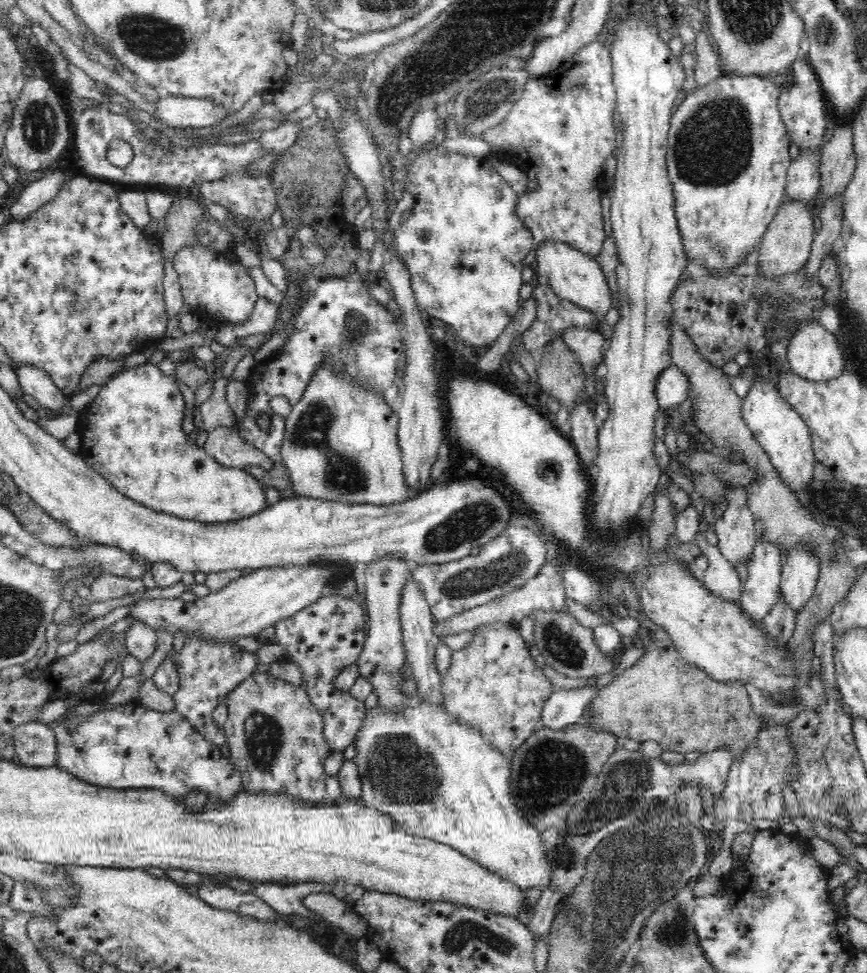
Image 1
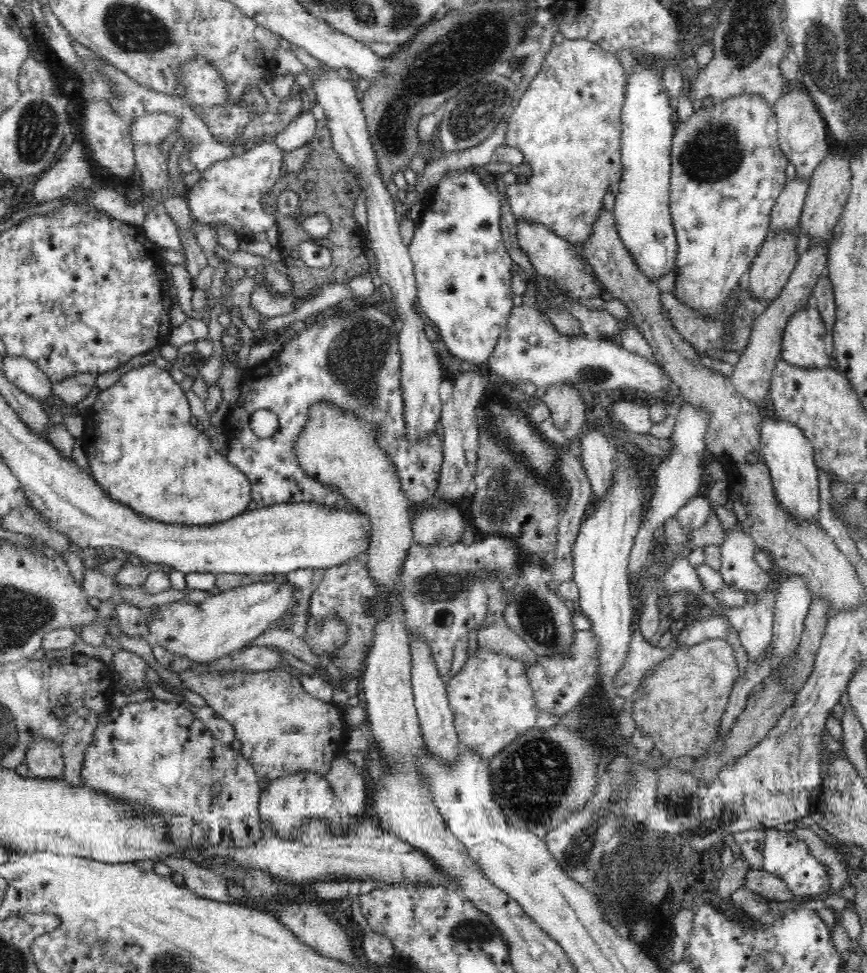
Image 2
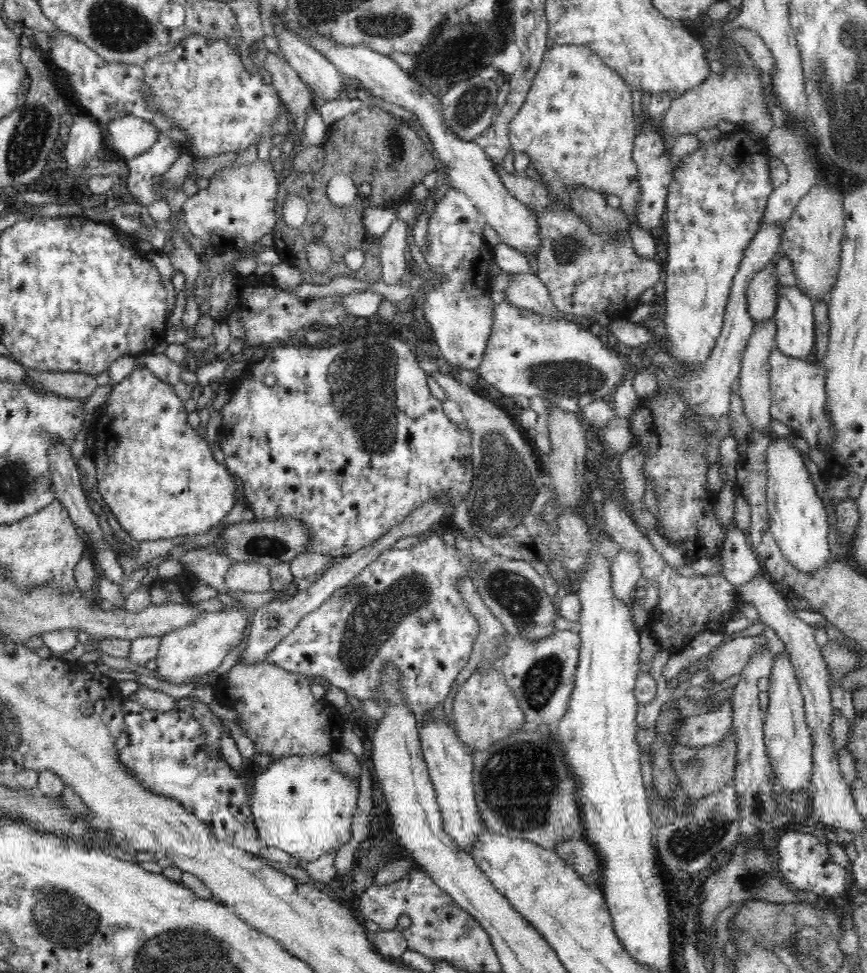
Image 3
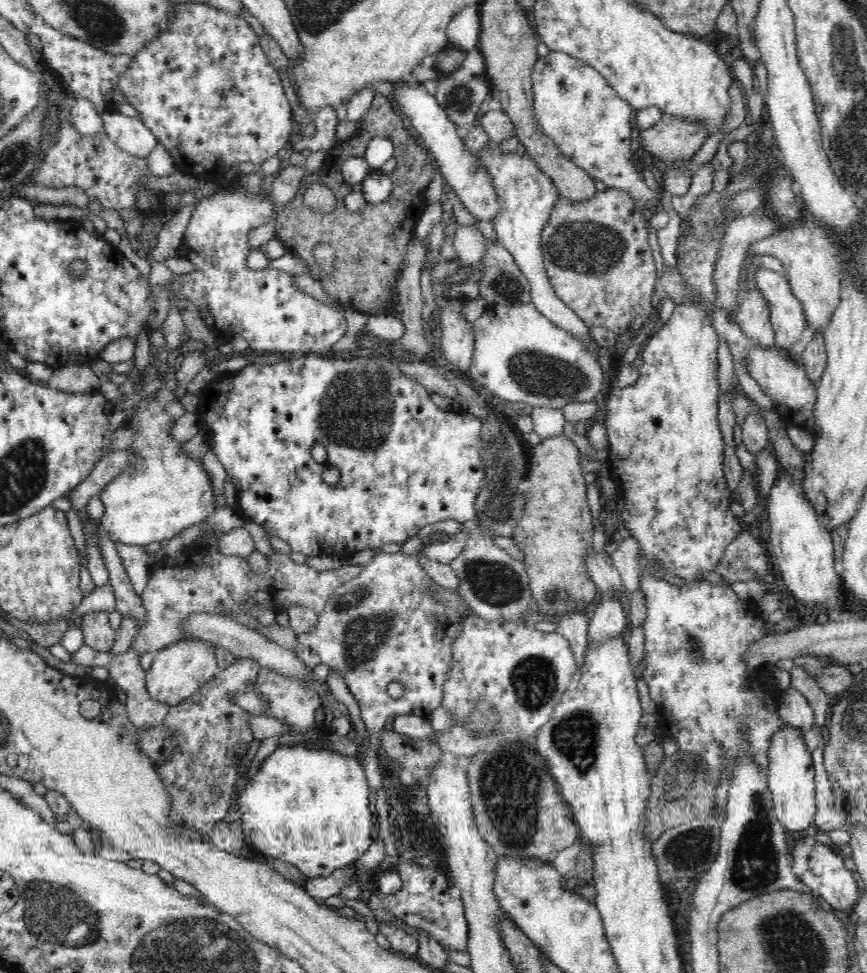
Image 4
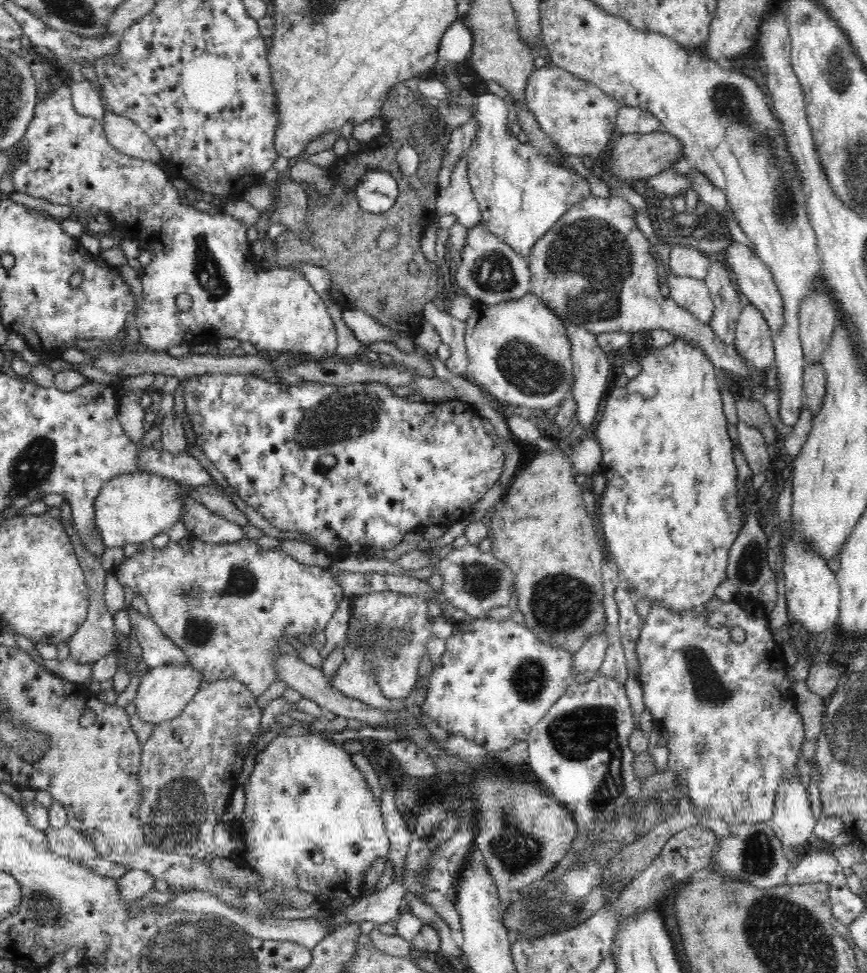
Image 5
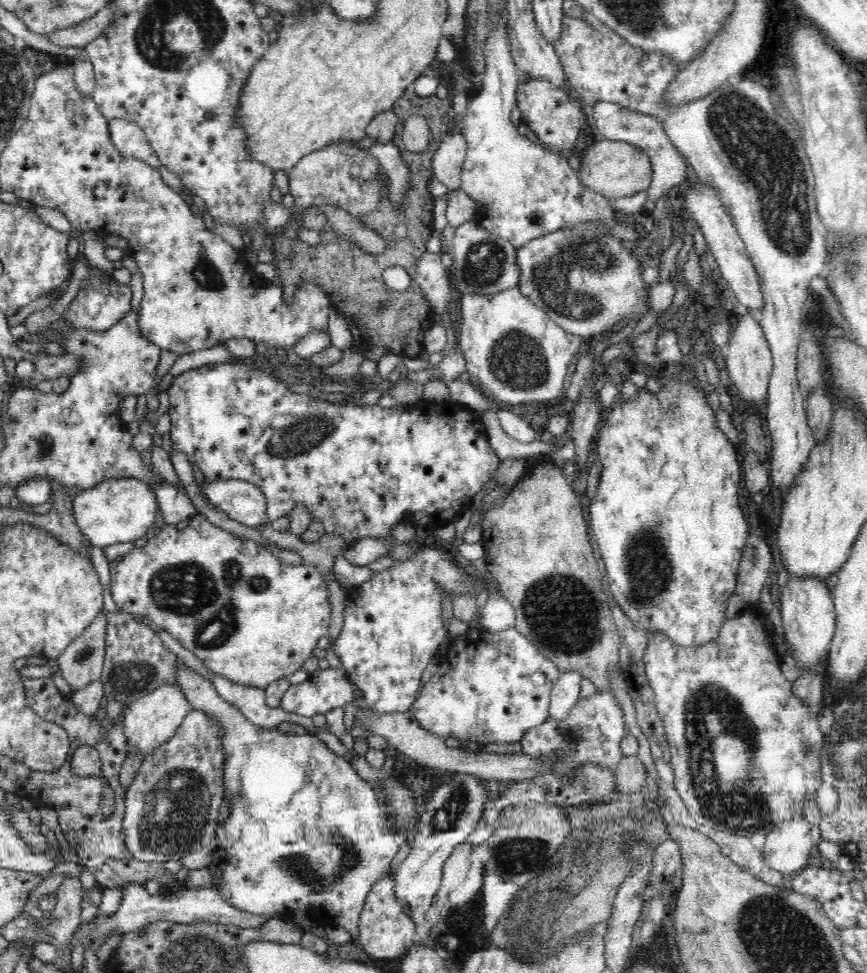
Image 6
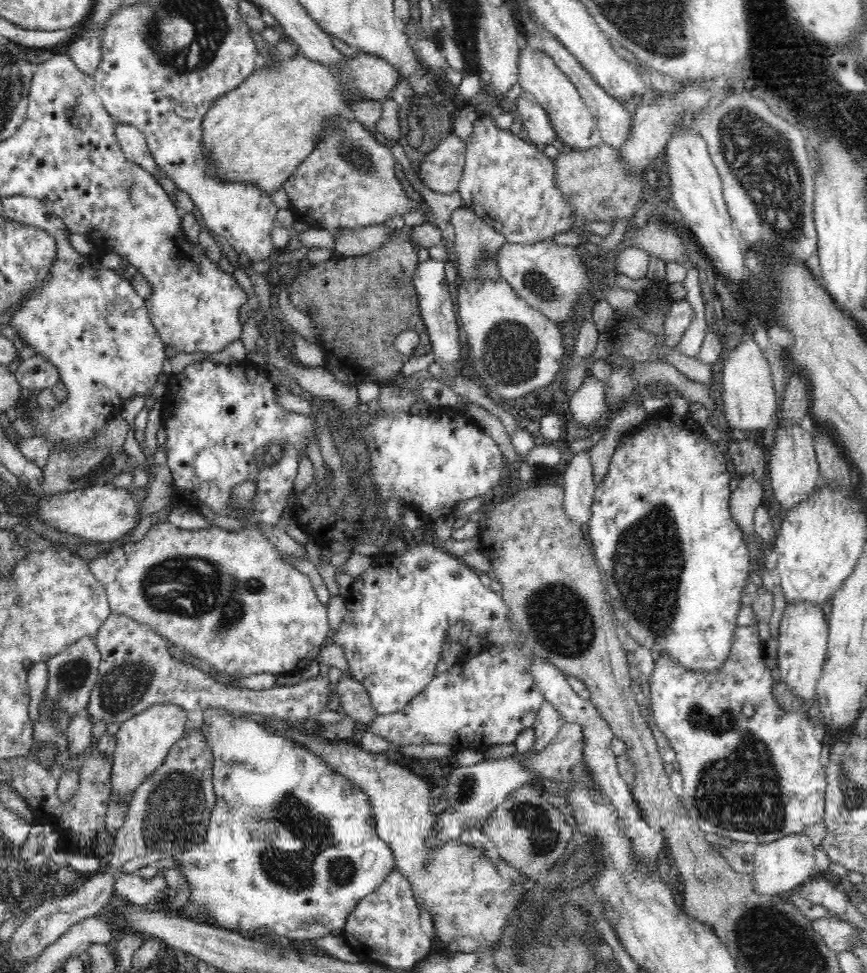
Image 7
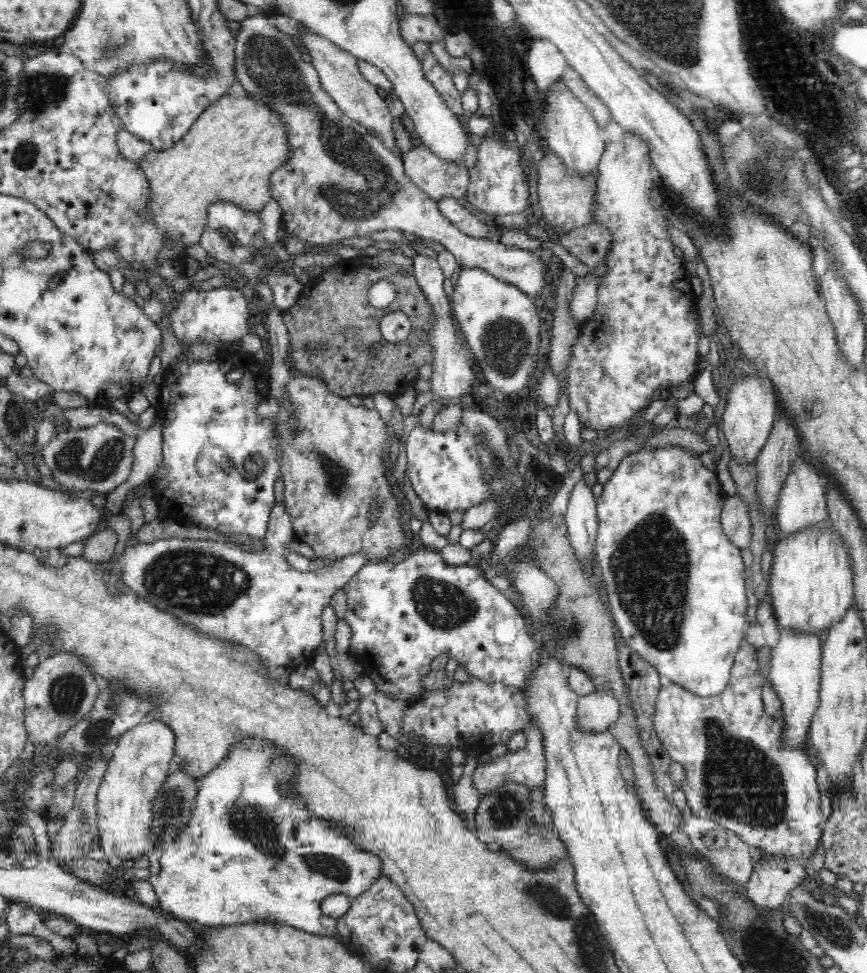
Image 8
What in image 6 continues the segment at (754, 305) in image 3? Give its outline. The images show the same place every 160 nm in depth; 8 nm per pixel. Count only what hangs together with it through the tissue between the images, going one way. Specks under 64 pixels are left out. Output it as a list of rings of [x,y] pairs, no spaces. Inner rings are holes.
[[[751,314],[741,316],[734,326],[731,340],[724,348],[724,352],[722,365],[728,371],[732,384],[736,386],[736,394],[741,396],[740,400],[744,402],[744,408],[751,412],[766,408],[765,402],[773,369],[773,358],[759,318],[754,318]]]

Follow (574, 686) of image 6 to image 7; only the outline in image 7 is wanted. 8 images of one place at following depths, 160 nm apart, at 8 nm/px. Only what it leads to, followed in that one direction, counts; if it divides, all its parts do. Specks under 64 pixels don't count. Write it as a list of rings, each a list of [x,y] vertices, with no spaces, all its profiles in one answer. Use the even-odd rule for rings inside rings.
[[[545,699],[540,708],[540,712],[538,712],[536,722],[532,726],[537,735],[537,746],[534,751],[526,754],[532,756],[532,754],[538,754],[540,750],[544,750],[560,733],[564,723],[565,720],[562,713],[560,713],[560,709],[552,701]]]

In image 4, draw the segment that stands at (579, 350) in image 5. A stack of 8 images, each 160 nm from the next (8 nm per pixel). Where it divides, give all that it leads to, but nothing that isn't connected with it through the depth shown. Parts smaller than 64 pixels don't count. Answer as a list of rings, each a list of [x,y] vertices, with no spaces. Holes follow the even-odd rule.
[[[491,141],[479,151],[478,157],[484,163],[484,167],[490,169],[490,175],[494,177],[496,191],[498,191],[500,203],[502,203],[502,212],[494,222],[496,224],[494,229],[500,237],[500,243],[513,254],[516,265],[528,278],[532,290],[532,303],[553,324],[568,330],[575,336],[582,337],[586,341],[586,345],[594,353],[598,353],[599,347],[594,338],[590,336],[590,328],[584,325],[584,322],[570,310],[569,306],[566,306],[556,297],[556,292],[550,285],[544,265],[544,256],[542,249],[540,249],[540,235],[552,205],[555,205],[559,197],[556,187],[526,152],[520,154],[515,150],[512,153],[504,154],[500,149],[500,143]]]

